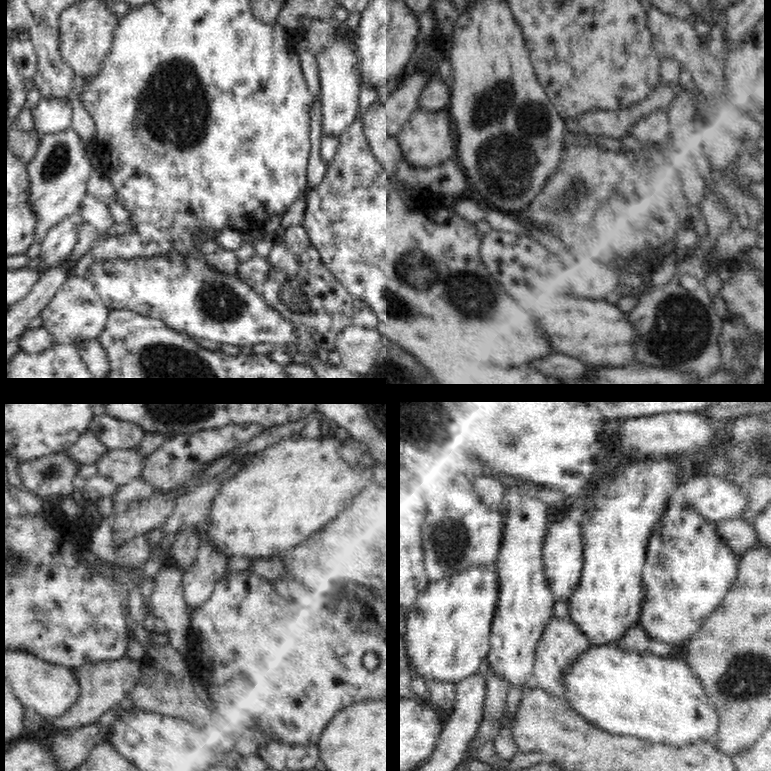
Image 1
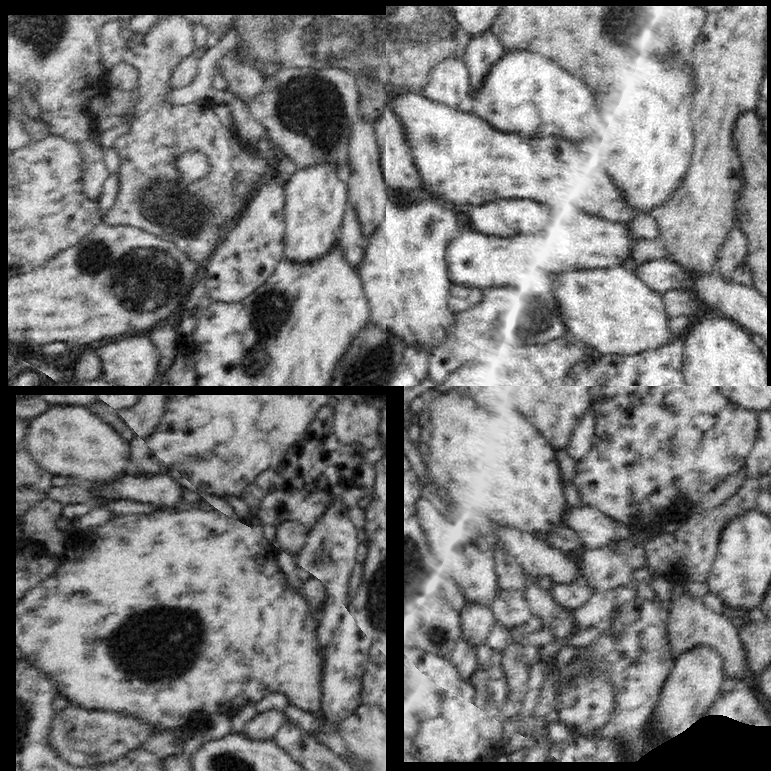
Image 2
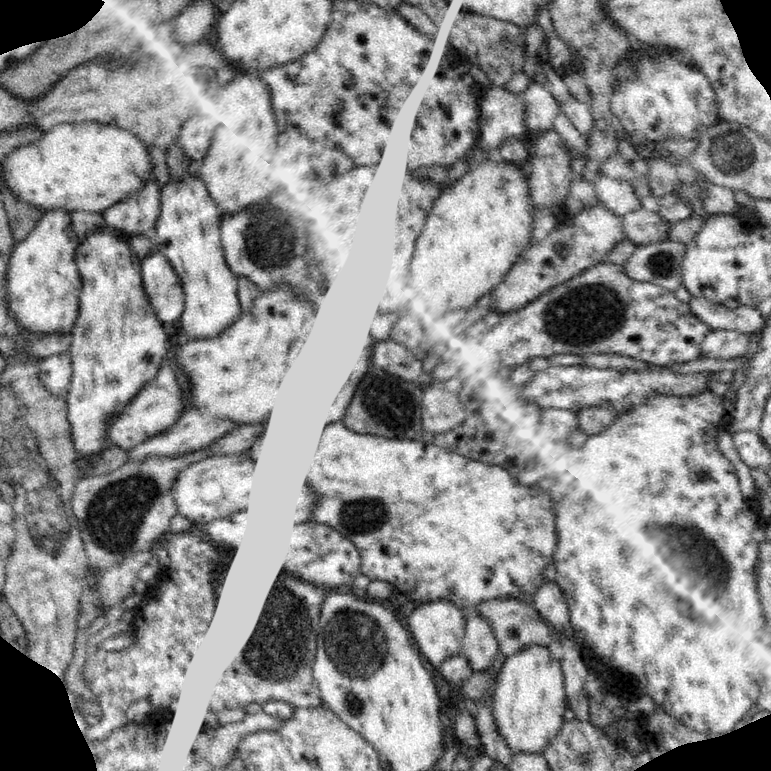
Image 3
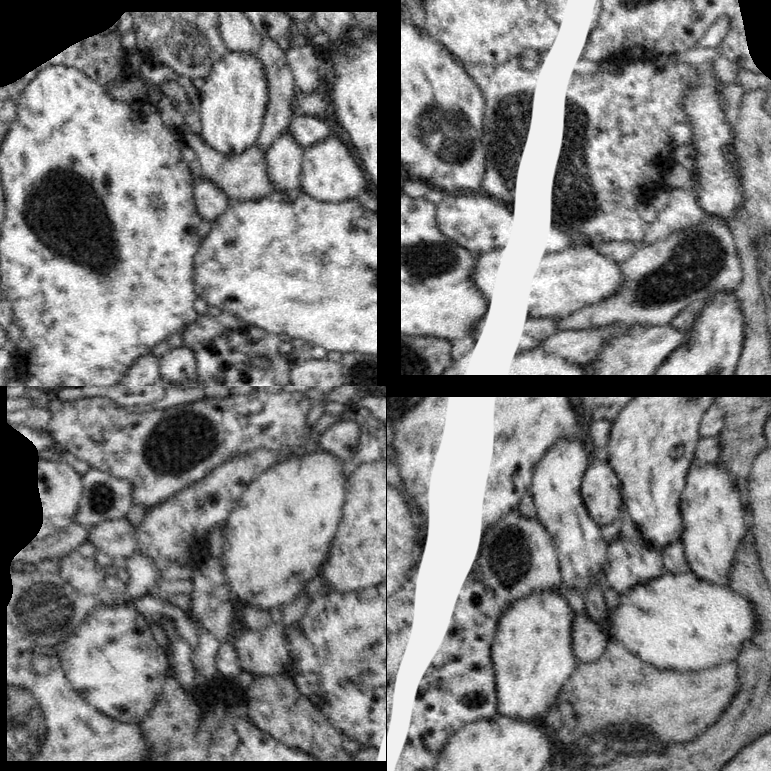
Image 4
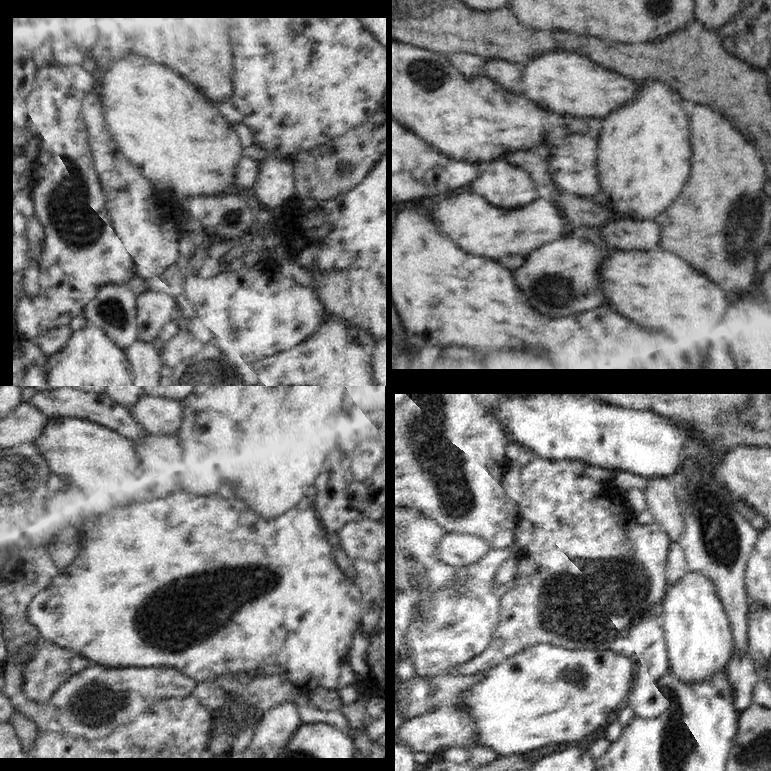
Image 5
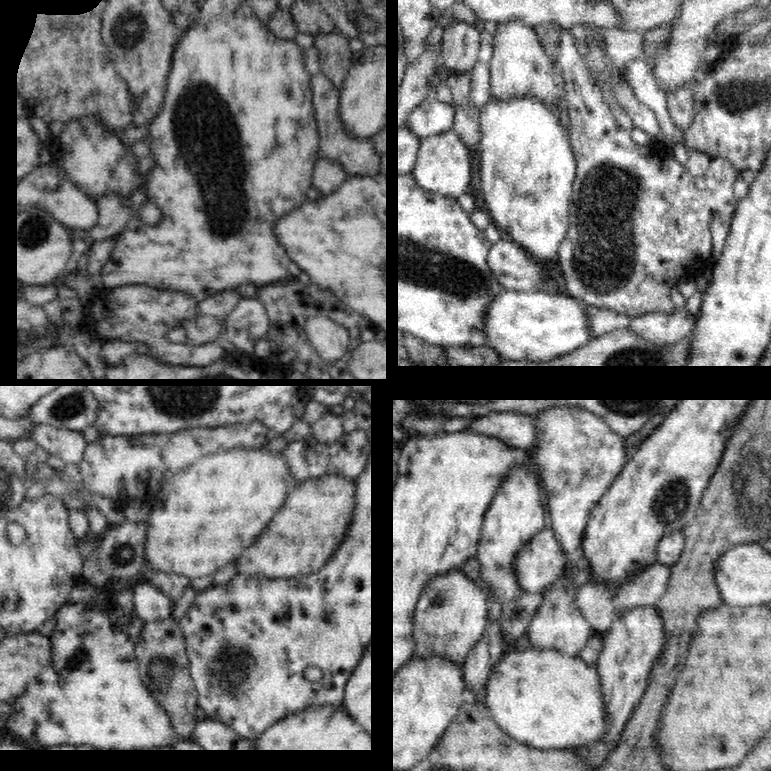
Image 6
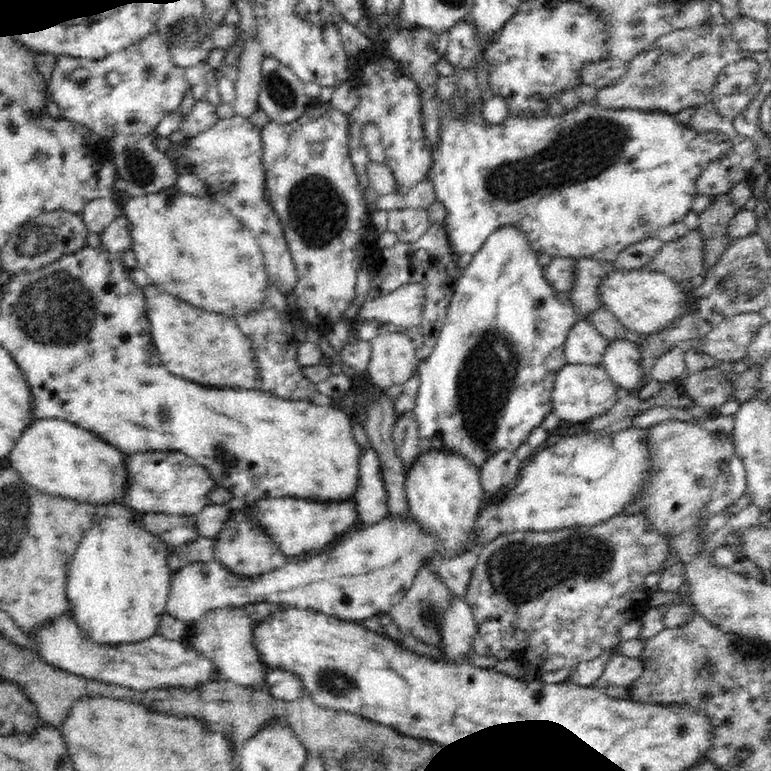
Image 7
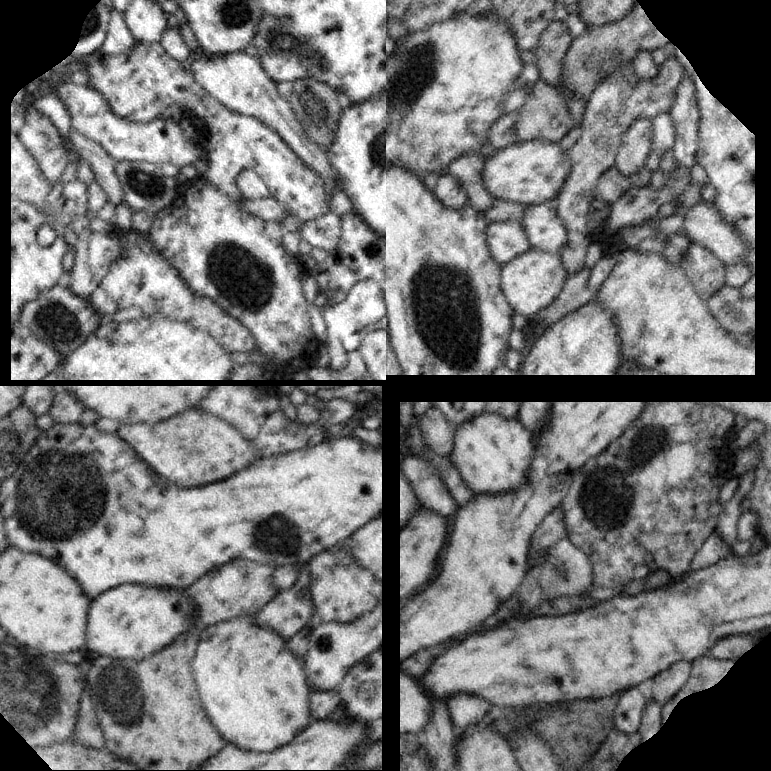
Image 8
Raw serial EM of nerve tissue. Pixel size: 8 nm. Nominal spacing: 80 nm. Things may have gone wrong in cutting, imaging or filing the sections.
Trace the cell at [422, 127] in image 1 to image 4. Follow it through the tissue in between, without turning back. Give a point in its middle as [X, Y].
[332, 173]

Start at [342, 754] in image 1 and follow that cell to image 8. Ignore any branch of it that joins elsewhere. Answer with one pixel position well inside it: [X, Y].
[37, 603]

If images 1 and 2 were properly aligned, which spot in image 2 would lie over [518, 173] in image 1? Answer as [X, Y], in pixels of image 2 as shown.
[144, 269]

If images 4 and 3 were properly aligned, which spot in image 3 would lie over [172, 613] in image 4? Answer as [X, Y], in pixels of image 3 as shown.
[594, 142]

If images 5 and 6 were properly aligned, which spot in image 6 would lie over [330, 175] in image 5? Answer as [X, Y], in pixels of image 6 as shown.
[154, 650]

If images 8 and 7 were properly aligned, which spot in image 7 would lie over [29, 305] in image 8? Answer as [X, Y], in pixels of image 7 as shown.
[112, 130]

